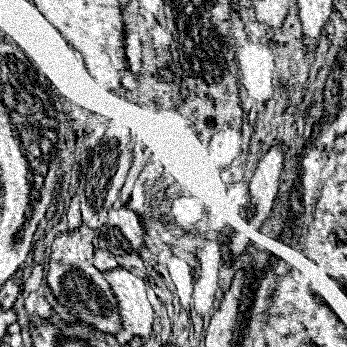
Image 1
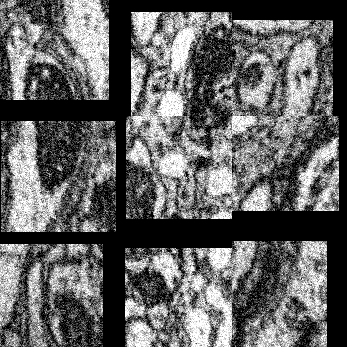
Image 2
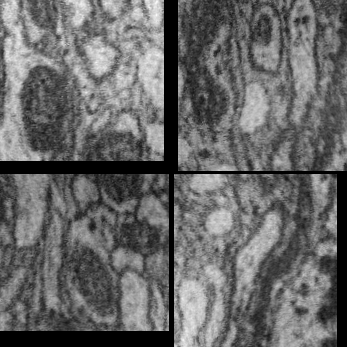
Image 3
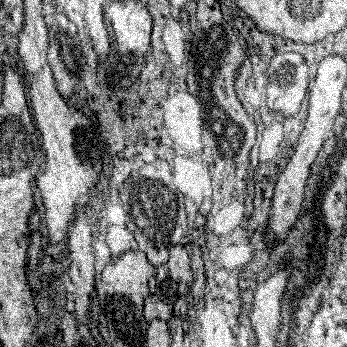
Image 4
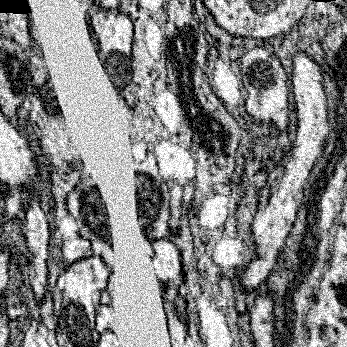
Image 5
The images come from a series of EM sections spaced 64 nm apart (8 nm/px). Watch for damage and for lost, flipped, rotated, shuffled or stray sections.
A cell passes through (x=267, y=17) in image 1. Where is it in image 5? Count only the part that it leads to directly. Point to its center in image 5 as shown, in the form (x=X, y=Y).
(x=264, y=76)

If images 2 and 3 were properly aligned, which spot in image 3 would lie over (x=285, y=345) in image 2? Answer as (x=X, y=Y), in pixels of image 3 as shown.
(x=315, y=301)

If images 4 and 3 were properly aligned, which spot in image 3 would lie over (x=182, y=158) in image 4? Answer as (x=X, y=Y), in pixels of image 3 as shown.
(x=149, y=107)

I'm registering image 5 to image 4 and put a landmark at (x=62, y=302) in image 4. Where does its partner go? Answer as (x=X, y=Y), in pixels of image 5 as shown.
(x=28, y=322)

